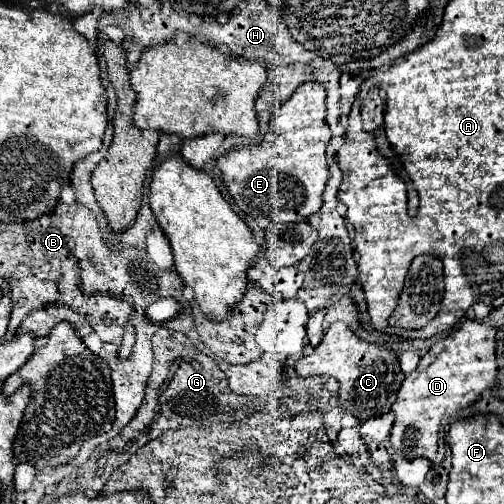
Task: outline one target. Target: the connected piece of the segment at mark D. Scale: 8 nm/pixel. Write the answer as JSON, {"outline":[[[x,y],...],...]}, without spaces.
{"outline":[[[465,320],[453,334],[441,339],[421,358],[415,372],[411,372],[391,406],[395,424],[391,430],[391,446],[401,450],[407,458],[427,458],[431,466],[439,466],[441,434],[449,418],[475,404],[483,390],[493,388],[497,380],[497,328],[477,320]]]}

